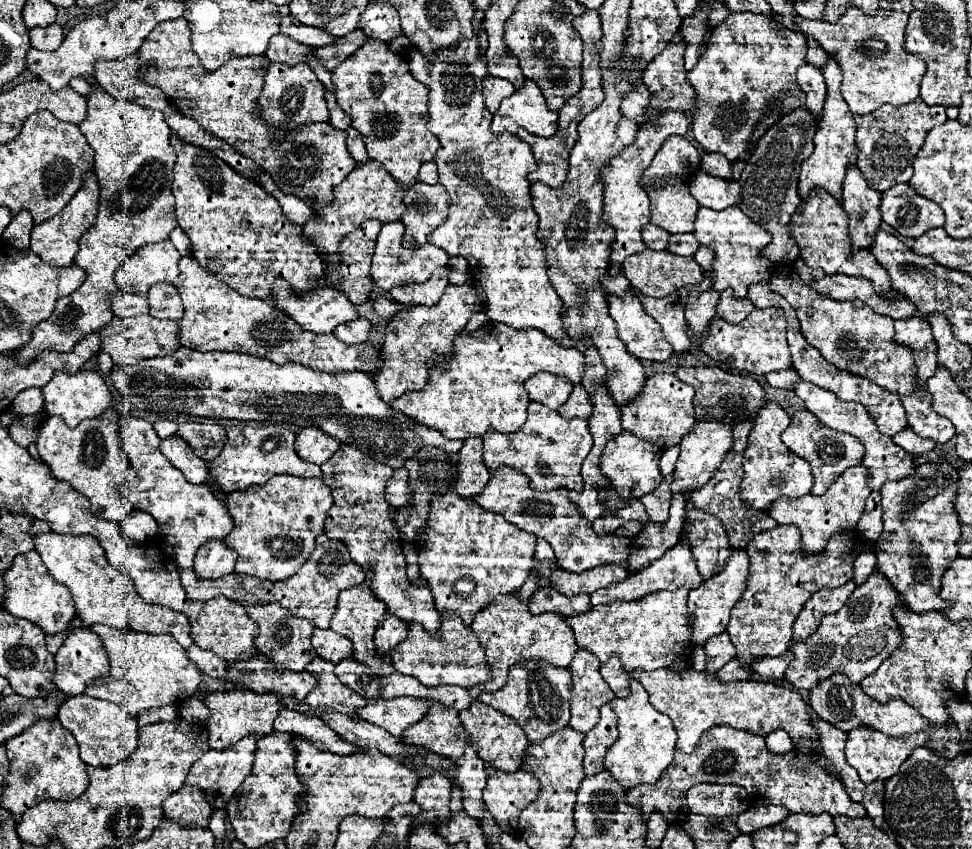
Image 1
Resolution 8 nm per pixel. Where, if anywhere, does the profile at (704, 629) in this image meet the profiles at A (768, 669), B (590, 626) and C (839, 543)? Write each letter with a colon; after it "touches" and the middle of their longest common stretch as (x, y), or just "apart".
A: apart
B: touches (689, 618)
C: touches (744, 588)

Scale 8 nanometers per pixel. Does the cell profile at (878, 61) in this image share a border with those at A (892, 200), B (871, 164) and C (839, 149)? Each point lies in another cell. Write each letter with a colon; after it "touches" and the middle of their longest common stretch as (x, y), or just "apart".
A: apart
B: touches (889, 104)
C: touches (841, 83)

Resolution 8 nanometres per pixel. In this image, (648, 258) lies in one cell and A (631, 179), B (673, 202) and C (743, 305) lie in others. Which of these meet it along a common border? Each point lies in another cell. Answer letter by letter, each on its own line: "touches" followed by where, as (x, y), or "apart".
A: touches (632, 254)
B: apart
C: apart

